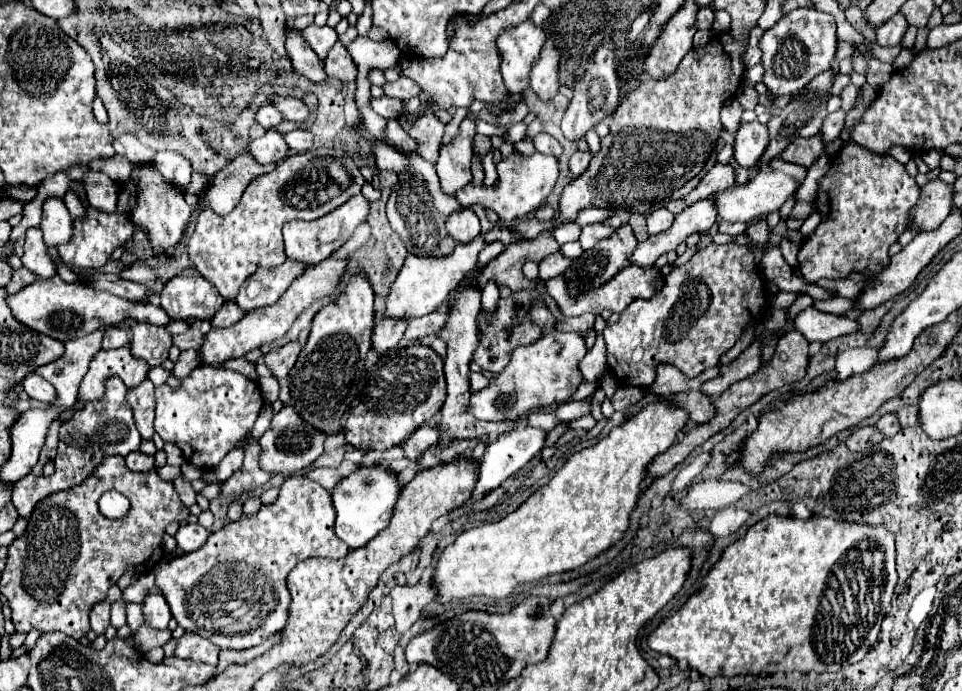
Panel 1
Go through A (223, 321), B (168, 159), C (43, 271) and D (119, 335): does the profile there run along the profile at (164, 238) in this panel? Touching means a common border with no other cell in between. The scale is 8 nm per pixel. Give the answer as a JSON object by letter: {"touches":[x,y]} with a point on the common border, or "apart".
{"A":"apart","B":{"touches":[163,175]},"C":"apart","D":"apart"}

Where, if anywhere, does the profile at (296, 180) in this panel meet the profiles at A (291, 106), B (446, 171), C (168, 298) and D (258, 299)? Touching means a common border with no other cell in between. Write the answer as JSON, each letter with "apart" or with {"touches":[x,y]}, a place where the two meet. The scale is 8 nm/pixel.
{"A":"apart","B":"apart","C":{"touches":[211,282]},"D":{"touches":[254,273]}}

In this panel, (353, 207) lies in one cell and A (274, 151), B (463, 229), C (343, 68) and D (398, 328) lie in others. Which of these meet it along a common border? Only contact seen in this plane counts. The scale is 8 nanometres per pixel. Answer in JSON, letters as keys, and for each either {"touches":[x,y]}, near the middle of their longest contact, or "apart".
{"A":"apart","B":"apart","C":"apart","D":"apart"}

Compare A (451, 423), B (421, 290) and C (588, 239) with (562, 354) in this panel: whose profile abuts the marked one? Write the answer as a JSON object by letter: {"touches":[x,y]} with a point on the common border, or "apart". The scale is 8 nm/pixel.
{"A":{"touches":[505,419]},"B":"apart","C":"apart"}

